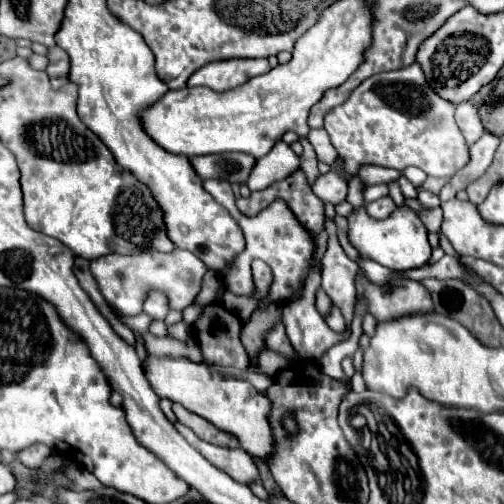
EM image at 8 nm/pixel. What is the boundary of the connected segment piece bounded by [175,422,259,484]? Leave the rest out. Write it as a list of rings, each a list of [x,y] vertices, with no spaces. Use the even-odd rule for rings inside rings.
[[[175,422],[175,428],[177,428],[177,432],[179,432],[205,460],[209,460],[215,468],[219,468],[219,470],[223,470],[225,474],[229,474],[233,480],[237,480],[237,482],[241,482],[241,484],[249,484],[251,480],[255,480],[255,478],[259,476],[253,458],[251,458],[245,450],[241,450],[241,448],[229,450],[229,448],[221,448],[221,446],[213,446],[213,444],[209,444],[209,442],[203,442],[203,440],[199,440],[187,426],[183,426],[183,424],[179,424],[179,422]]]

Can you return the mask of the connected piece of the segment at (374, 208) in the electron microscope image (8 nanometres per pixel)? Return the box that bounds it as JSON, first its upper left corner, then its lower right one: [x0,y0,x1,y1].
[365,196,395,220]

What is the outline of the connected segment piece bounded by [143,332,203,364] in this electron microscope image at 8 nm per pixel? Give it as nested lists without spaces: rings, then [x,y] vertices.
[[[149,332],[143,334],[147,352],[151,356],[171,356],[171,358],[187,358],[195,364],[203,362],[203,354],[197,340],[191,336],[186,341],[179,341],[175,338],[155,338]]]

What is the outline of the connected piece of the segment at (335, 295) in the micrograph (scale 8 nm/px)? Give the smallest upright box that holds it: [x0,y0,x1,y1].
[321,220,359,327]

